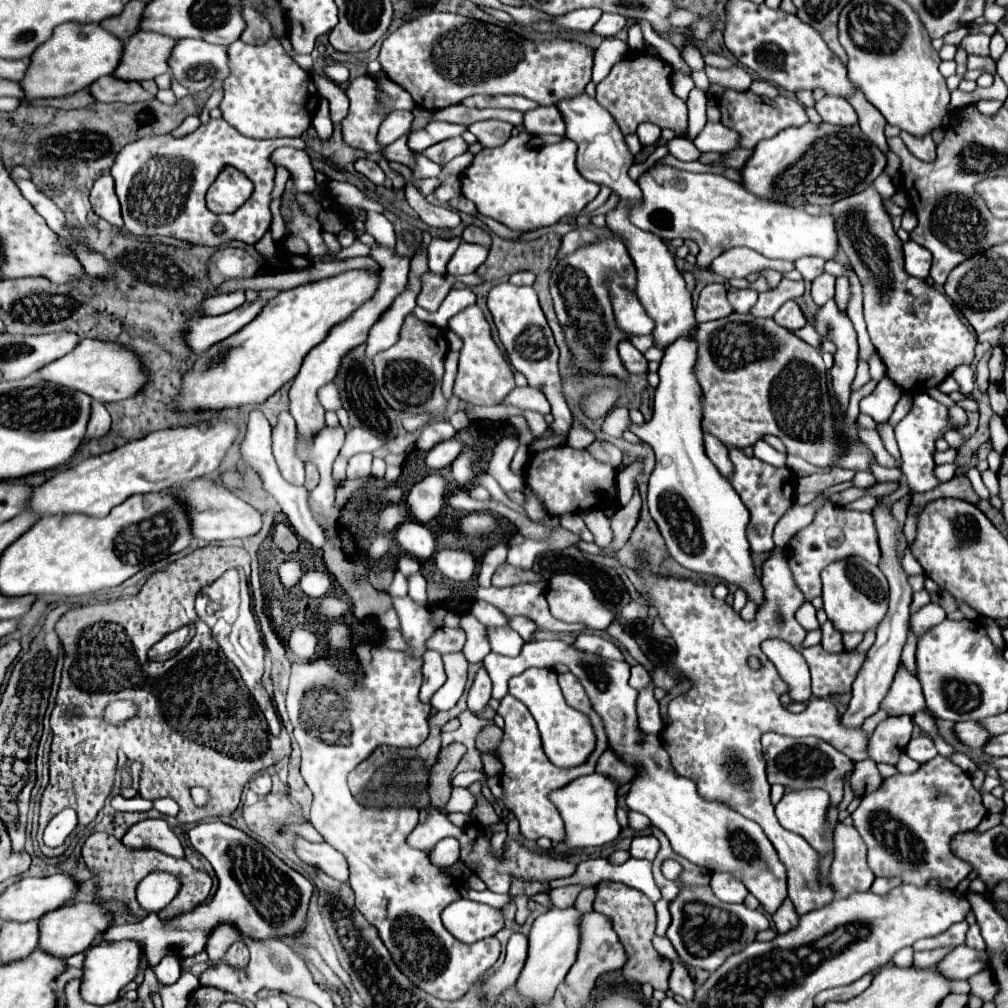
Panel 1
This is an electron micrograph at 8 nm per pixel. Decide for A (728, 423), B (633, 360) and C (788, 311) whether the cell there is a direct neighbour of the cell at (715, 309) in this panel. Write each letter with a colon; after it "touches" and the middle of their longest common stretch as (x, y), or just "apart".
A: touches (715, 319)
B: apart
C: apart

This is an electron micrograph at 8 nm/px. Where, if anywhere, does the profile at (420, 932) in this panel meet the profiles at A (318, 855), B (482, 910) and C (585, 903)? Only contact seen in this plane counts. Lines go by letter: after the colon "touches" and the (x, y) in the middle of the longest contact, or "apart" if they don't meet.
A: touches (342, 855)
B: touches (454, 935)
C: apart

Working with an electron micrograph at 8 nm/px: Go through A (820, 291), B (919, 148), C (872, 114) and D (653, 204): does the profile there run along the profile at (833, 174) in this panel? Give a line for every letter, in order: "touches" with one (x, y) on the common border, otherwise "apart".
A: apart
B: apart
C: touches (871, 141)
D: touches (767, 199)

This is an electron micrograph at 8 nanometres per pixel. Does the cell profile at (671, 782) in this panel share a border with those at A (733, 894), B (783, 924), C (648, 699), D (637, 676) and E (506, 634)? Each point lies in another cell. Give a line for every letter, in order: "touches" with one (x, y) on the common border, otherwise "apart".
A: touches (734, 877)
B: touches (778, 906)
C: touches (637, 719)
D: touches (629, 683)
E: touches (507, 655)

